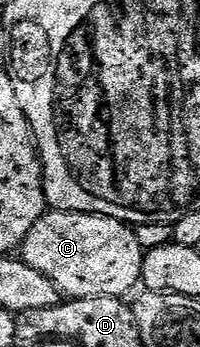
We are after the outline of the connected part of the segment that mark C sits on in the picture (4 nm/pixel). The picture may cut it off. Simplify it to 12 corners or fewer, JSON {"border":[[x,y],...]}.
{"border":[[48,211],[21,260],[70,299],[120,297],[144,250],[124,221]]}

